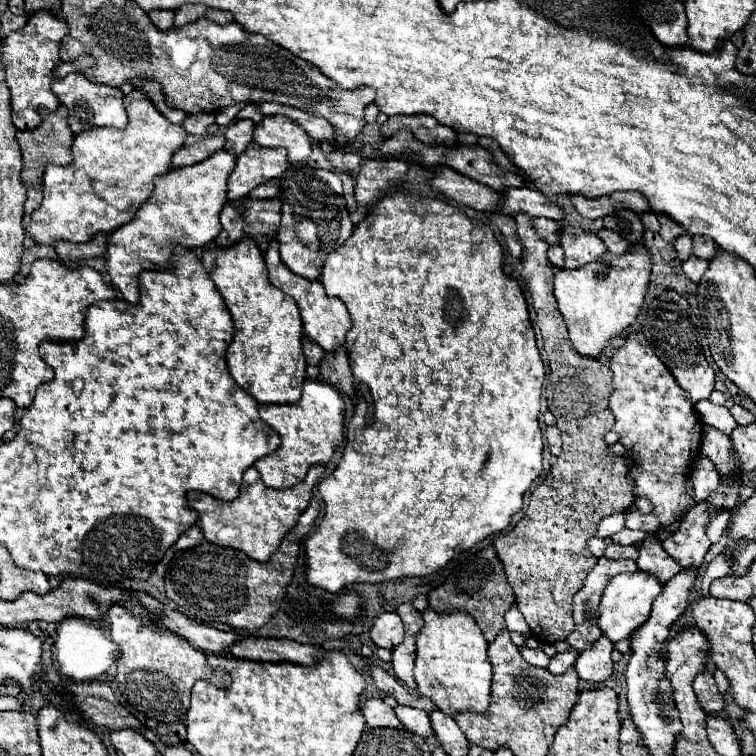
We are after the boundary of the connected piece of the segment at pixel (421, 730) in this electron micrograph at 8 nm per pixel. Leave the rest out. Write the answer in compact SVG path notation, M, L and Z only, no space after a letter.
M395 706L395 714L401 720L405 730L419 734L419 736L431 736L433 734L427 712L419 710L419 708L411 708L411 706Z

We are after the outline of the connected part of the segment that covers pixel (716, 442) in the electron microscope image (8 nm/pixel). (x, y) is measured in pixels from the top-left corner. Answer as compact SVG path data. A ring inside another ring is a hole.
M705 426L703 428L703 442L701 442L701 454L711 458L717 466L719 474L729 474L733 478L741 478L741 472L735 464L735 460L731 458L731 440L727 434L719 432L717 428Z

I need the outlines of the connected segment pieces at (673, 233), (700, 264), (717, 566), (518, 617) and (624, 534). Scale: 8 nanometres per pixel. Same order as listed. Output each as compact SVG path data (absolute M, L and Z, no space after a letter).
M659 214L659 222L661 222L661 232L659 232L659 234L661 234L665 240L669 240L669 242L673 242L677 236L681 236L681 232L685 232L685 230L679 230L677 224L675 224L675 220L671 220L669 216Z
M689 256L685 262L683 262L683 272L693 280L693 282L699 282L701 276L705 274L707 270L707 262L697 258L697 256Z
M725 548L713 562L707 564L705 574L703 574L703 580L701 580L702 596L707 597L710 595L711 582L715 578L723 578L723 576L727 576L731 572L731 560L727 556L729 556L729 550Z
M511 606L511 608L507 610L505 622L507 622L507 630L509 630L509 632L515 630L515 632L525 632L525 634L529 634L529 626L527 626L527 622L525 622L525 618L523 618L523 614L519 612L517 606Z
M623 528L621 532L617 532L617 534L611 536L611 540L613 540L615 544L621 544L621 546L639 544L643 538L645 538L645 532L637 532L637 530L629 530L629 528Z

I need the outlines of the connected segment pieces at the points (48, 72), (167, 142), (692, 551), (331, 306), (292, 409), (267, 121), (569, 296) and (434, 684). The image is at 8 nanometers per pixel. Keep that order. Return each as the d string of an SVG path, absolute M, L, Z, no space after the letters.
M33 12L21 30L9 34L3 40L1 62L5 68L7 88L11 90L13 124L19 130L33 130L39 126L39 122L41 122L39 108L55 110L59 106L59 98L51 92L51 82L55 78L53 70L61 62L59 44L67 32L69 32L69 28L61 18L57 18L49 12Z
M133 90L129 96L123 98L125 110L129 114L129 124L123 130L115 128L91 128L87 132L81 132L75 136L71 154L73 162L67 166L55 166L49 164L43 174L43 202L39 208L33 210L25 224L25 234L33 238L37 244L55 244L59 240L67 240L73 244L83 244L91 240L91 236L97 236L99 232L115 232L123 224L131 222L137 208L149 198L153 192L153 180L171 168L173 152L177 152L187 132L183 126L171 124L161 112L155 110L155 106L143 96L141 90Z
M703 500L687 512L677 532L673 532L669 538L663 540L663 548L667 550L667 554L673 560L677 560L677 564L681 564L683 568L703 564L703 556L711 546L705 532L713 516L715 516L715 510L707 500Z
M271 240L267 252L265 252L265 264L267 264L267 272L269 272L269 282L277 288L281 288L285 294L293 296L299 310L301 310L301 318L303 318L303 332L315 340L325 352L331 352L331 350L337 350L339 346L345 344L345 334L347 330L351 328L351 320L349 320L349 312L345 308L345 304L339 300L339 298L331 298L325 294L325 288L319 280L307 280L307 278L301 278L299 274L291 272L283 262L281 262L281 256L277 254L277 248L279 248L279 242L277 240Z
M305 380L303 394L297 404L263 404L259 406L259 414L263 422L267 422L281 436L281 446L275 454L269 454L255 462L263 482L271 488L291 488L299 484L307 470L313 464L327 464L335 450L343 444L343 420L345 420L345 404L341 394L323 382Z
M265 116L253 130L253 142L289 150L289 164L305 162L313 150L307 132L285 116Z
M631 244L621 256L605 252L599 260L577 270L555 272L555 298L579 354L597 358L605 344L635 322L651 276L651 254L645 244Z
M423 610L425 626L417 636L415 682L421 696L435 702L449 716L461 712L483 714L491 700L491 662L487 658L487 640L475 620L465 612Z

